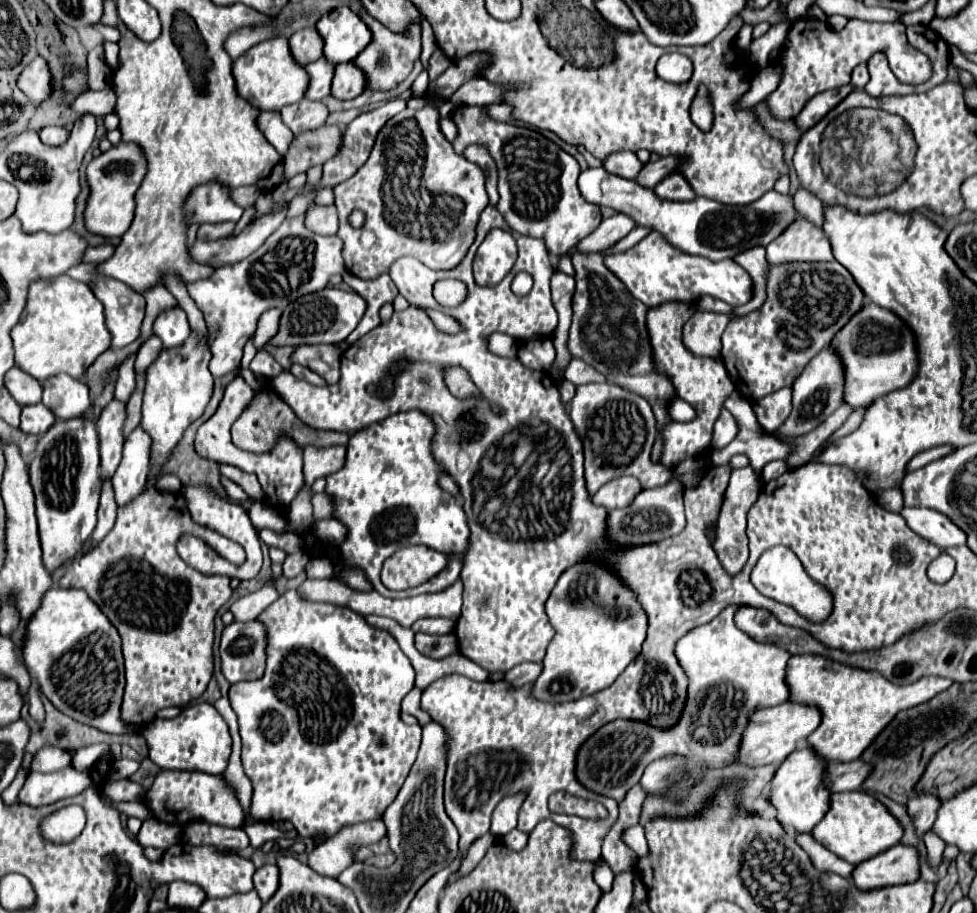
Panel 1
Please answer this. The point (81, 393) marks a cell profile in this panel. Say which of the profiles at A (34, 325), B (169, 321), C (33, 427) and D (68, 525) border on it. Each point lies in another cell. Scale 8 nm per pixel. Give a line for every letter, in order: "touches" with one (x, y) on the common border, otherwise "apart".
A: touches (62, 373)
B: apart
C: touches (50, 409)
D: touches (72, 417)

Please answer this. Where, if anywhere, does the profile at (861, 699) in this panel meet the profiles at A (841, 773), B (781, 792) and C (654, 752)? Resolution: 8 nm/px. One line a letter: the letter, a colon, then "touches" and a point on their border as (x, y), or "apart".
A: touches (844, 761)
B: touches (816, 752)
C: touches (786, 679)

